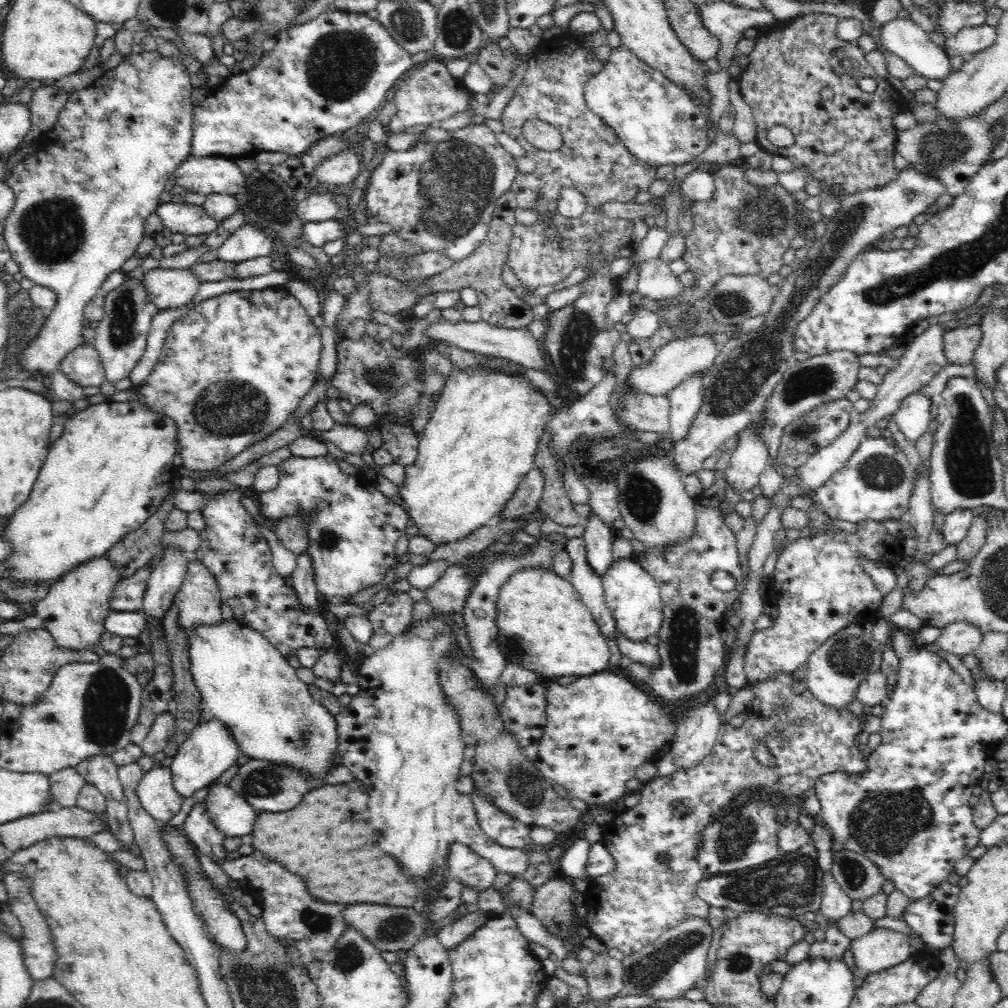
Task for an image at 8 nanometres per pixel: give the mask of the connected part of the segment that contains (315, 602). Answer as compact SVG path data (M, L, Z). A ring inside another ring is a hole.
M304 550L297 556L296 568L289 578L301 606L308 608L308 611L321 611L323 603L318 599L318 589L315 585L315 574L313 571L312 557Z

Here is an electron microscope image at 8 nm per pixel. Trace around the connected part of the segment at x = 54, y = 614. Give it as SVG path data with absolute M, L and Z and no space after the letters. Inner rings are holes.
M107 554L94 556L60 576L60 579L50 586L47 596L38 601L29 613L43 620L43 626L53 636L57 646L68 648L68 651L82 648L91 650L104 632L103 622L109 611L108 600L121 580L119 570Z

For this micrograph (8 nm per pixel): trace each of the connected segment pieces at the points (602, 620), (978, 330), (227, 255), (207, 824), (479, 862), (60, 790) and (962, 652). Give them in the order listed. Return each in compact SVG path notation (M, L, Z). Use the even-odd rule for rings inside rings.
M570 538L565 547L568 557L572 559L572 568L567 577L591 610L600 632L605 638L614 638L616 619L605 601L602 576L598 576L588 564L587 548L582 538Z
M982 322L960 326L944 334L943 349L949 364L968 364L982 340Z
M244 223L217 250L219 260L240 263L272 254L276 238L253 225Z
M204 803L192 808L188 818L182 825L187 838L194 844L196 850L210 860L220 865L220 860L228 858L228 852L224 848L226 836L221 834L207 814Z
M458 841L450 846L448 864L451 868L451 876L457 883L464 883L464 889L482 892L491 888L495 878L498 877L492 863Z
M67 767L50 775L50 795L52 795L53 809L75 806L80 788L85 784L82 776L74 767Z
M957 622L945 626L935 644L944 652L950 652L962 658L967 654L973 654L982 639L982 631L976 628L976 625Z

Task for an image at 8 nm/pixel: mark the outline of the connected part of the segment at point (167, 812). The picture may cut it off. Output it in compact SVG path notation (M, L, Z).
M167 763L159 768L153 767L150 772L144 773L136 792L144 811L159 824L167 823L180 813L185 800L174 789L172 772Z

